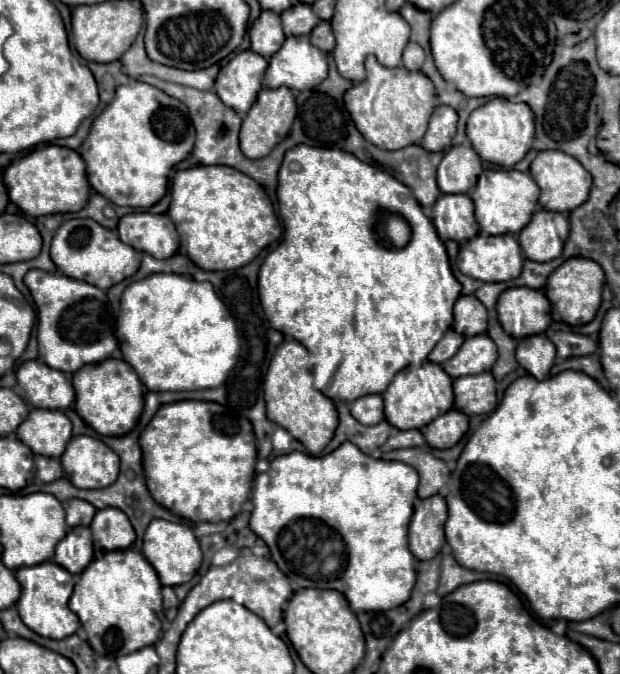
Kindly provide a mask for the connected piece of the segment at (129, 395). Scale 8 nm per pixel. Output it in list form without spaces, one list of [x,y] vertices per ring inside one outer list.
[[[107,358],[97,364],[83,366],[73,374],[73,388],[77,394],[77,414],[101,436],[125,436],[133,430],[141,416],[145,388],[125,360]]]

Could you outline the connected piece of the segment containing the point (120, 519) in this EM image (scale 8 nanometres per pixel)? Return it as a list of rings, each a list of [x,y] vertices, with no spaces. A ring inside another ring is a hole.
[[[97,510],[89,528],[105,550],[125,550],[135,540],[135,530],[121,510]]]

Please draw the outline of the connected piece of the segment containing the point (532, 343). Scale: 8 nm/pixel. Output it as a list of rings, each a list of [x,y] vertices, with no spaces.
[[[545,334],[527,336],[519,340],[517,362],[537,380],[545,380],[549,376],[553,360],[555,360],[555,344]]]

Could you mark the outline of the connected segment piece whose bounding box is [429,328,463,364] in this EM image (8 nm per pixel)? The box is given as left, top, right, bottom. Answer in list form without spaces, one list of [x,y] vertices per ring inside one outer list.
[[[453,328],[445,332],[445,336],[437,342],[437,346],[433,348],[433,352],[429,354],[429,360],[435,362],[435,364],[443,364],[445,360],[449,360],[457,350],[459,346],[463,344],[463,336],[457,334]]]

